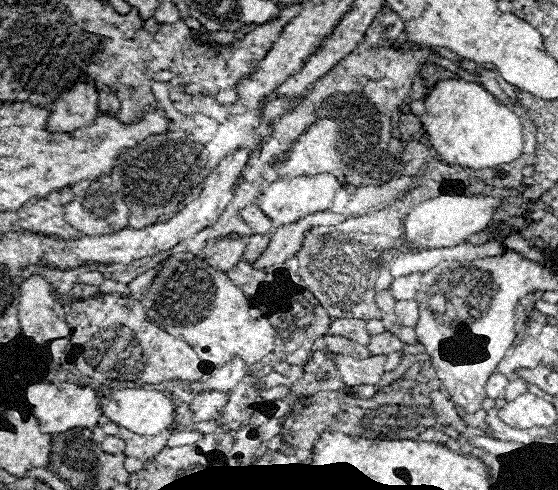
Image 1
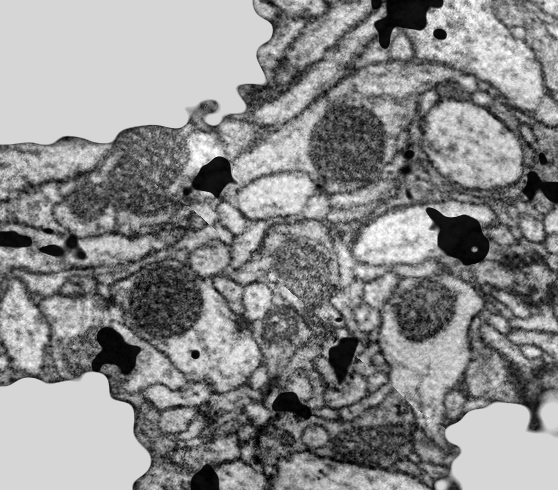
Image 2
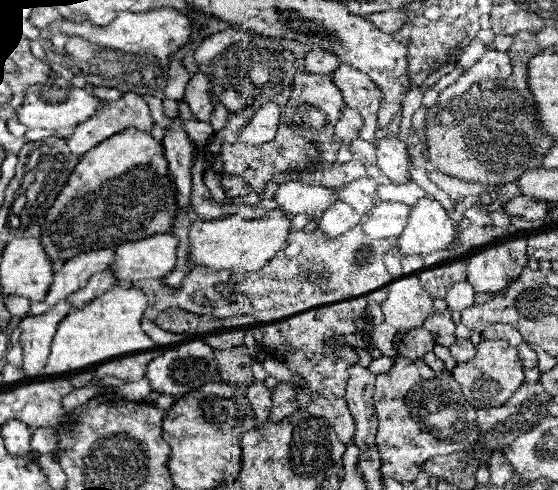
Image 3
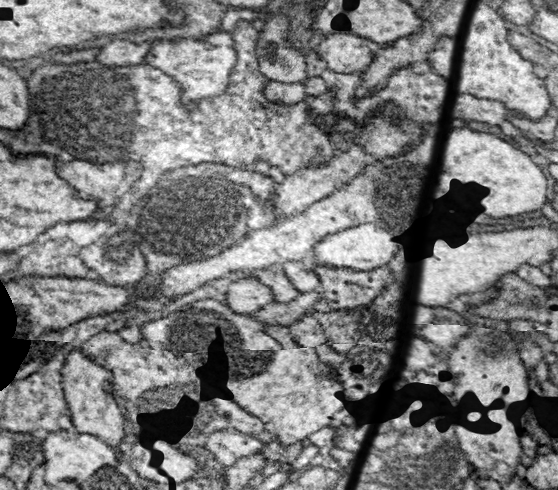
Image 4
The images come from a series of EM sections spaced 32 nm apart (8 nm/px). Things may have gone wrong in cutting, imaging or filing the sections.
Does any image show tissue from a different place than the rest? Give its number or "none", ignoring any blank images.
3

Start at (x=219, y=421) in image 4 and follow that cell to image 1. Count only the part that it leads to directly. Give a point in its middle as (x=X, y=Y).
(x=112, y=339)

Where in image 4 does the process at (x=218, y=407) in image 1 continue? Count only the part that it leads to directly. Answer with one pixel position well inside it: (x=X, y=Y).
(x=237, y=478)

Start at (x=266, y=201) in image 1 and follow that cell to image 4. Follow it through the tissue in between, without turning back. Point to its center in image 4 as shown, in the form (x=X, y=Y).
(x=368, y=247)

